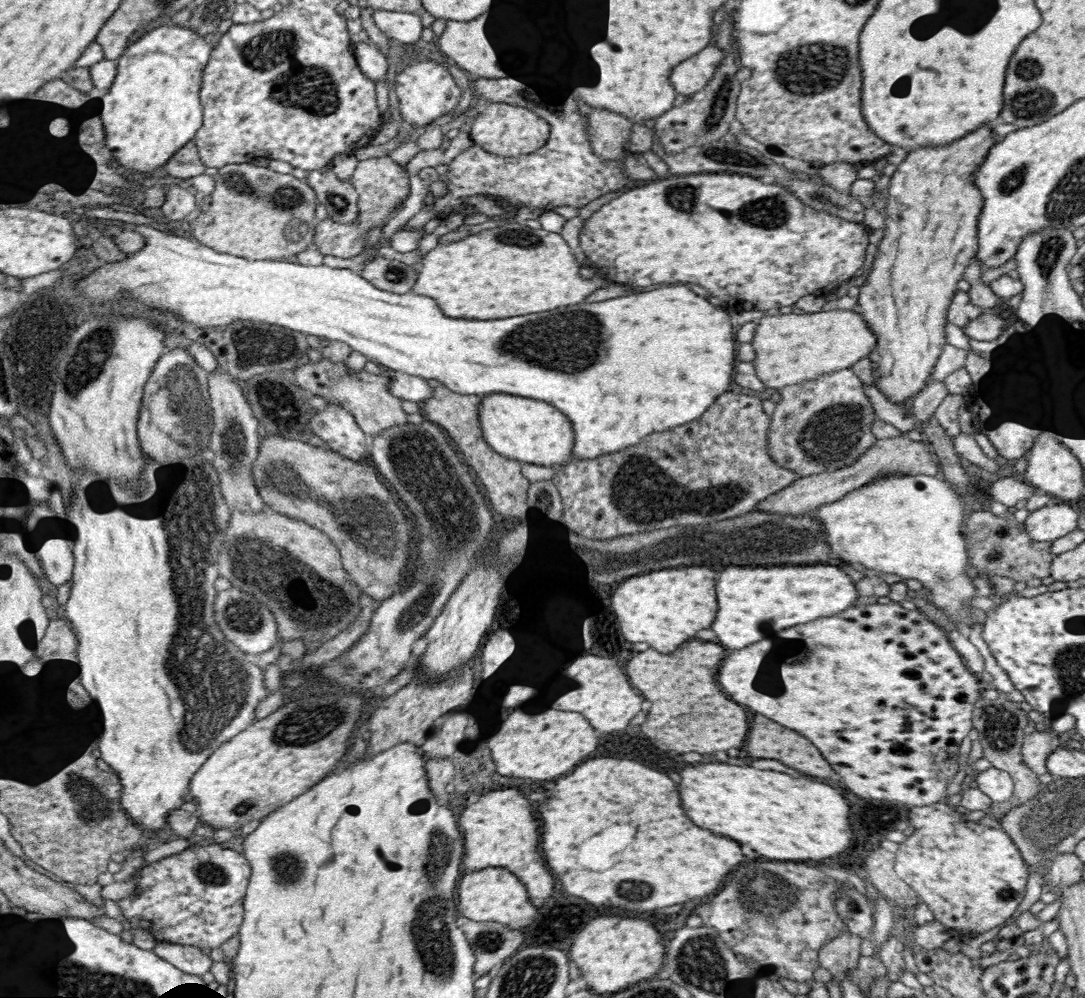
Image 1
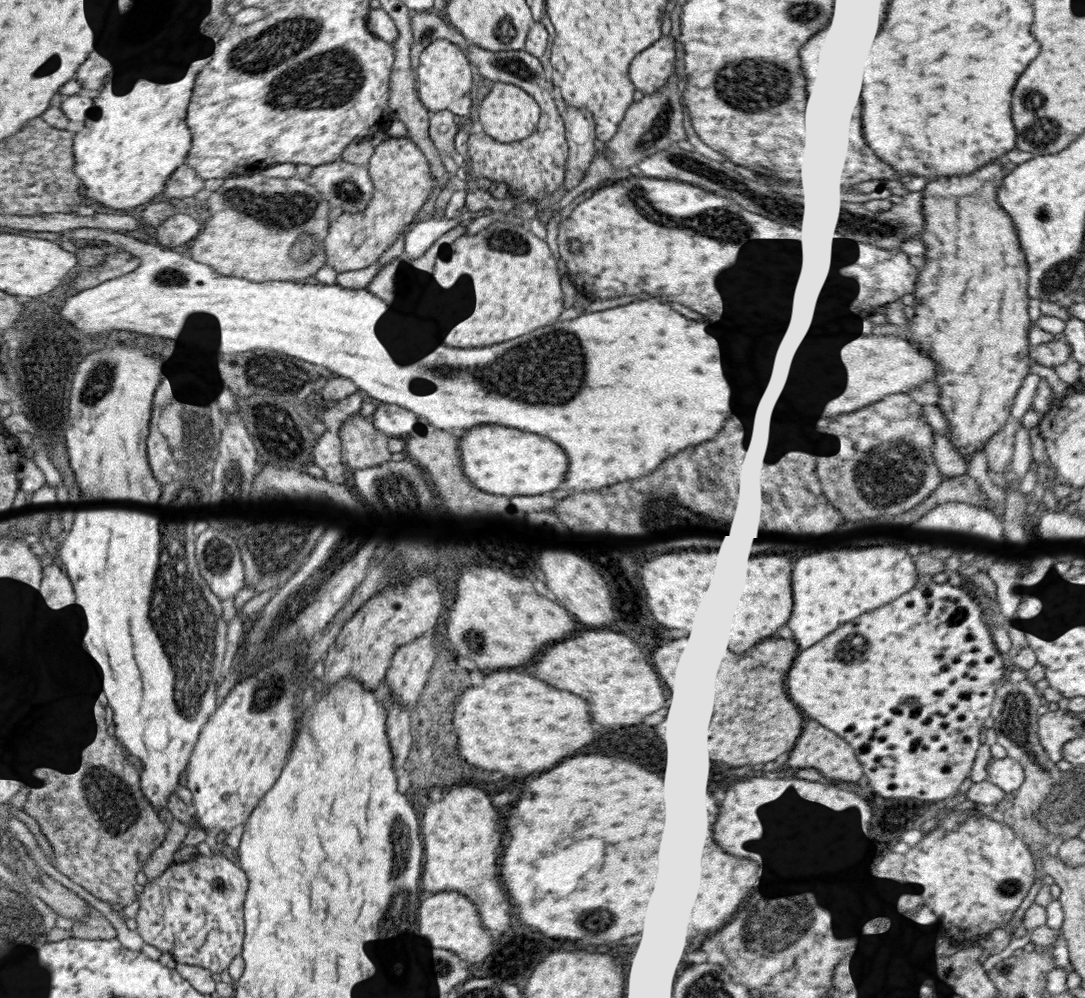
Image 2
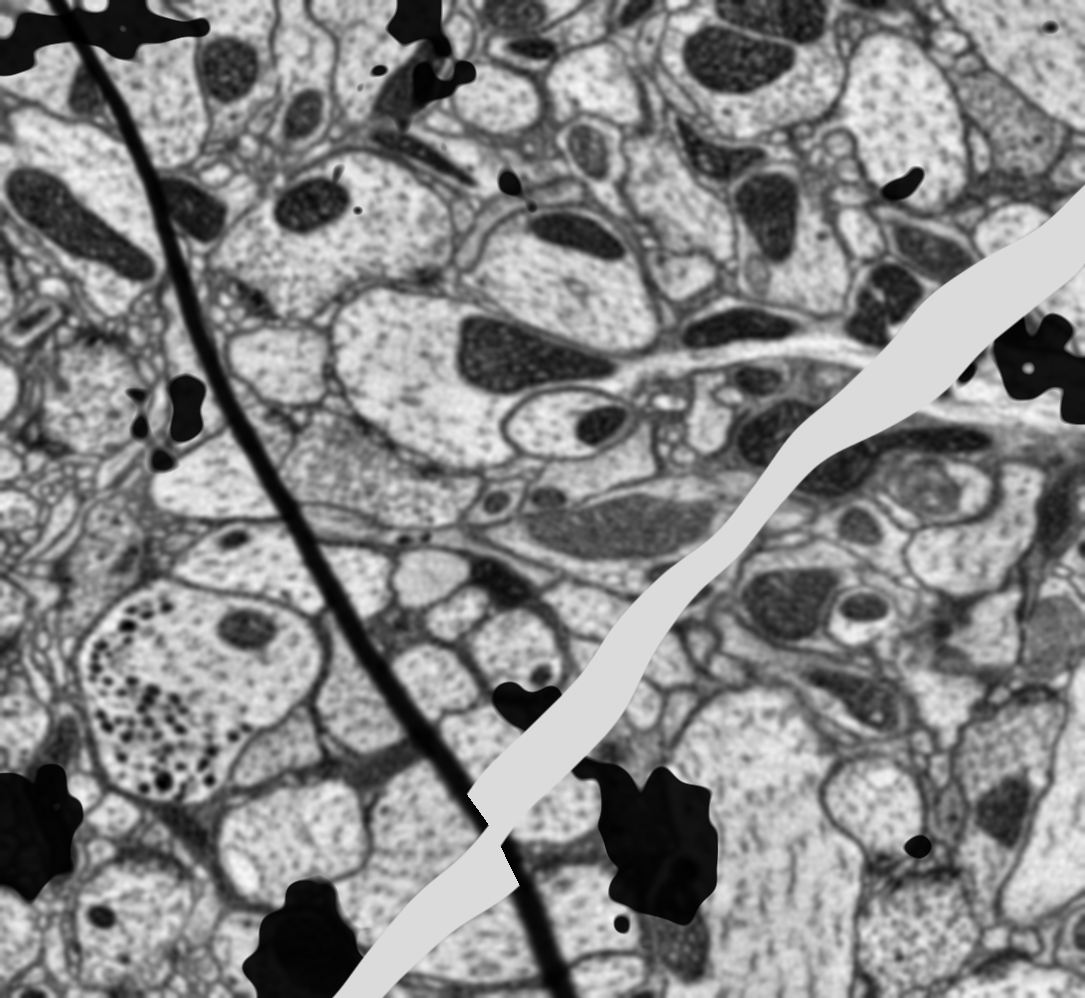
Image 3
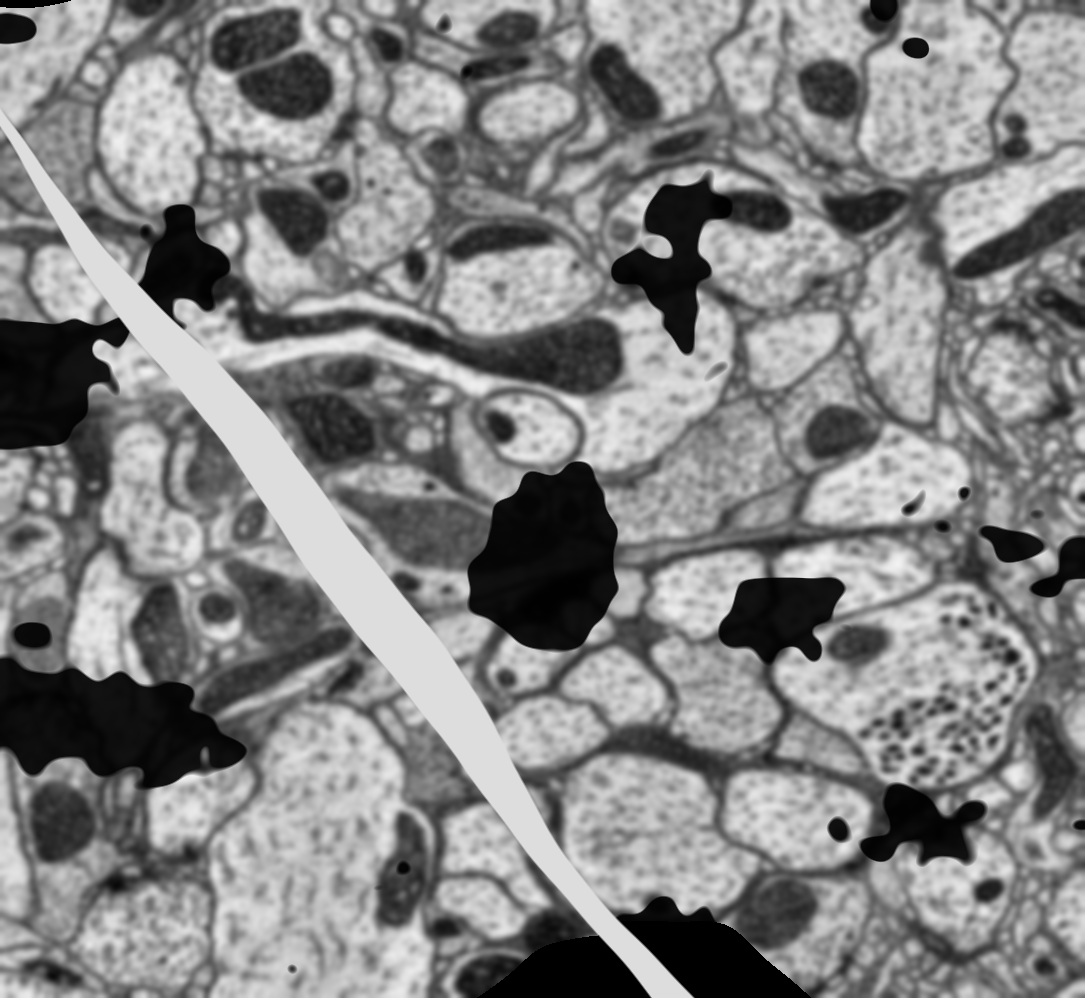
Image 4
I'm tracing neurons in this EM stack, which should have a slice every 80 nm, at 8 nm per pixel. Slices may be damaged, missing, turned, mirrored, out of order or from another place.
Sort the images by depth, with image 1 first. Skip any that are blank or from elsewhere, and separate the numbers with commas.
1, 2, 4, 3

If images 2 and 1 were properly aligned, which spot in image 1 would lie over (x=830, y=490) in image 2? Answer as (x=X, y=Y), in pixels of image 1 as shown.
(x=771, y=457)

